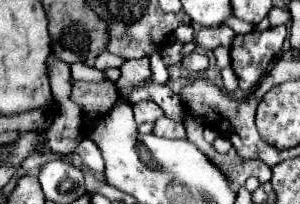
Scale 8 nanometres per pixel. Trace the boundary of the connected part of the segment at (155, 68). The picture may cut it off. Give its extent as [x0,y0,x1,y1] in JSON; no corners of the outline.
[135,54,169,88]

